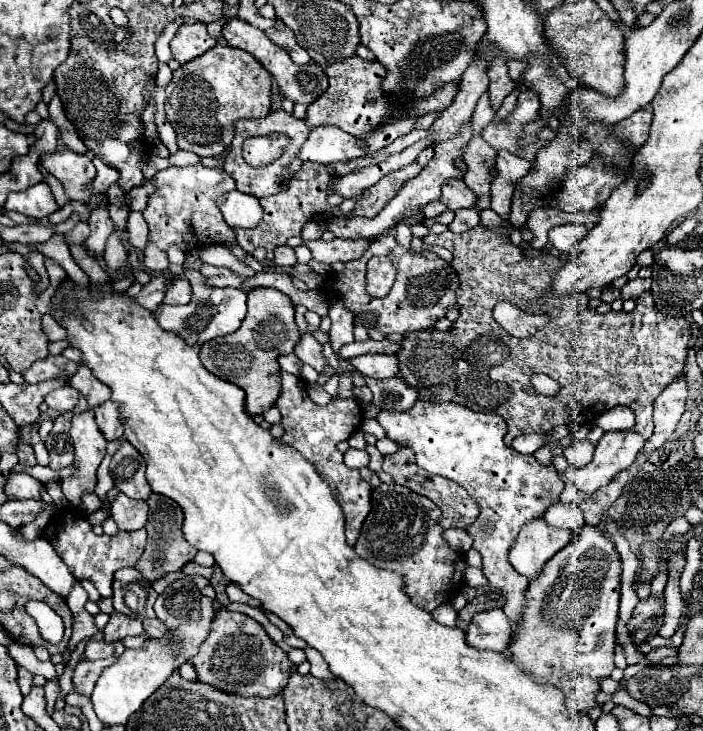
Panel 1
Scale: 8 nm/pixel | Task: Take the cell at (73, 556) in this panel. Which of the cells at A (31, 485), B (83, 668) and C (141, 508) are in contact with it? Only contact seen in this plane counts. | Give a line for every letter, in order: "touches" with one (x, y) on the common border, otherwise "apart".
A: apart
B: apart
C: touches (130, 531)

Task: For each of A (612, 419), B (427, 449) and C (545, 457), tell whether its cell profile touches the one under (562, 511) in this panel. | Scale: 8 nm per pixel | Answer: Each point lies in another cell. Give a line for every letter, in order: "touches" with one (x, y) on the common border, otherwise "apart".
A: apart
B: touches (550, 505)
C: apart

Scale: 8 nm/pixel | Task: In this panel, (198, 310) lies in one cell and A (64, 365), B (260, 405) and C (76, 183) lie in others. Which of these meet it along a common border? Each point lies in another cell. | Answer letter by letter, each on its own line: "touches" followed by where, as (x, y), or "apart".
A: apart
B: touches (237, 327)
C: apart

